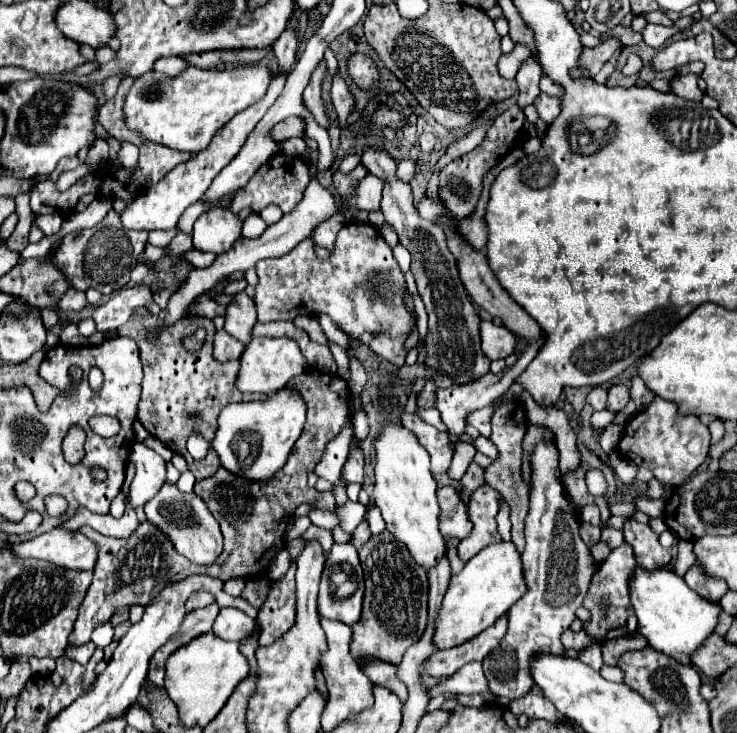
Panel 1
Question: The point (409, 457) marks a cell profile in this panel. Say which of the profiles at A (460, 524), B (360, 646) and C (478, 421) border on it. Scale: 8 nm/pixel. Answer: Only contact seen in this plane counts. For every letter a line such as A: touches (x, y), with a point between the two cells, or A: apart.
A: touches (439, 514)
B: touches (408, 551)
C: apart

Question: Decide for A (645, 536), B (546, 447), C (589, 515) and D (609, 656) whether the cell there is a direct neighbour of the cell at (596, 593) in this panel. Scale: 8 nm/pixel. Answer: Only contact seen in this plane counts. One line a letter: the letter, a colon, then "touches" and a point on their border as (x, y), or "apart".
A: touches (633, 551)
B: touches (590, 584)
C: apart
D: touches (619, 636)

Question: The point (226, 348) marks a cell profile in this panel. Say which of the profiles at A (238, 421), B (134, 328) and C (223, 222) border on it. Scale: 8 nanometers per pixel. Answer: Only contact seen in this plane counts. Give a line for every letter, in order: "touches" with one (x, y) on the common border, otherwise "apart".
A: apart
B: touches (213, 356)
C: apart

